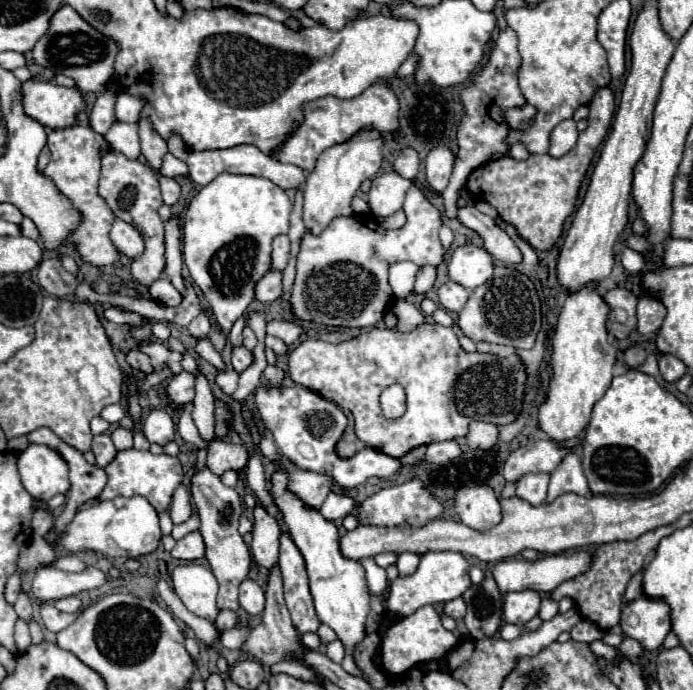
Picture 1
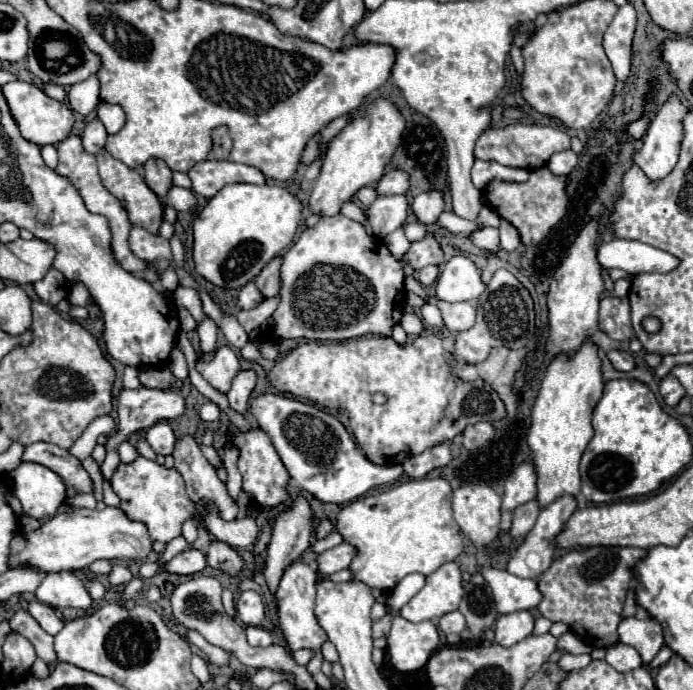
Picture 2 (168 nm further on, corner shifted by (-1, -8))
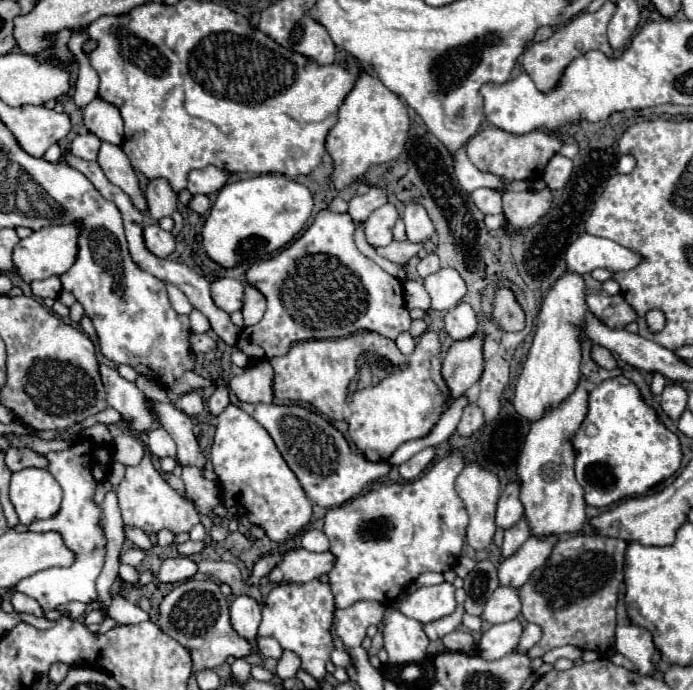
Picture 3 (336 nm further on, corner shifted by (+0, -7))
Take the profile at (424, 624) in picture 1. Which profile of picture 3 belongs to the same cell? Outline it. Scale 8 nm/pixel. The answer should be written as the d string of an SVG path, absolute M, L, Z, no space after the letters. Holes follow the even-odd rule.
M399 610L385 612L385 650L393 664L417 664L427 656L429 638L423 632L423 624L403 616Z

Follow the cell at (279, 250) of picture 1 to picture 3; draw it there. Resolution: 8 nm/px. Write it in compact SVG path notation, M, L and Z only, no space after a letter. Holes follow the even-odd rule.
M245 284L245 304L243 304L243 318L245 318L245 326L253 326L259 324L261 316L265 314L265 296L261 296L261 292L257 292L257 288L253 288L251 284Z

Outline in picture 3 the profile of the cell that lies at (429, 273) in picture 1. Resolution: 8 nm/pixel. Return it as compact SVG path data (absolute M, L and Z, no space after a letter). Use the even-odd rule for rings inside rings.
M429 254L429 256L421 258L421 262L419 262L419 266L417 266L417 272L419 272L421 278L425 278L425 276L437 272L439 268L441 268L441 266L439 266L439 258L437 258L437 254Z

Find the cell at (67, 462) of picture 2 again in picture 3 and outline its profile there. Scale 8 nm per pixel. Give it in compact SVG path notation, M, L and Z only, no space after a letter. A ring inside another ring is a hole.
M9 448L5 452L5 462L9 466L11 472L17 472L21 468L27 466L35 466L35 468L47 468L47 460L43 454L35 452L33 448Z

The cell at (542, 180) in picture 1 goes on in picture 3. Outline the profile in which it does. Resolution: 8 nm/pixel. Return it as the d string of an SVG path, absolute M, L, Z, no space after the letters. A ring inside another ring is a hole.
M523 190L523 192L503 192L503 214L507 224L517 232L537 224L551 208L551 190Z

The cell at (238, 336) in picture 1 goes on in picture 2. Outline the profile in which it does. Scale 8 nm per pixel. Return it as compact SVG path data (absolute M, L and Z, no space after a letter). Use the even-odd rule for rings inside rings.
M220 347L210 361L198 361L196 369L216 391L228 393L232 379L240 371L240 361L232 347Z

